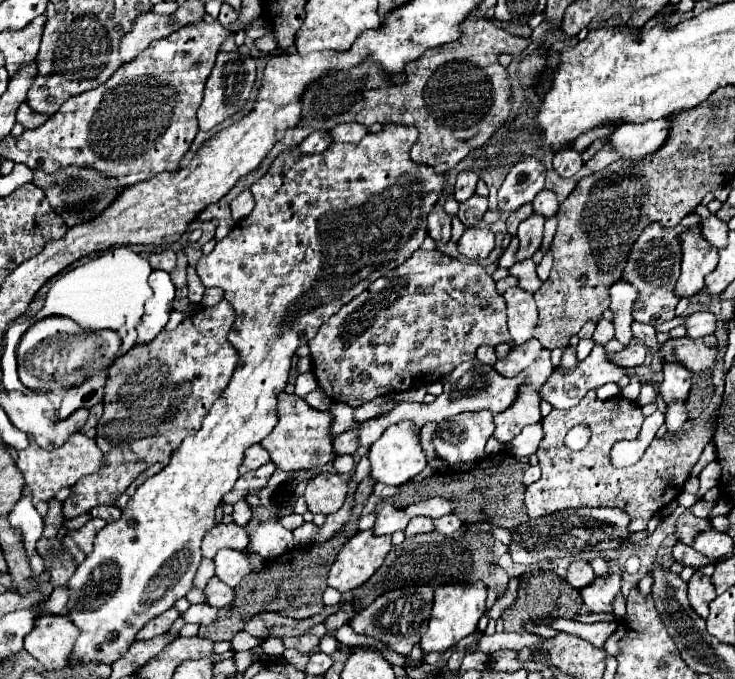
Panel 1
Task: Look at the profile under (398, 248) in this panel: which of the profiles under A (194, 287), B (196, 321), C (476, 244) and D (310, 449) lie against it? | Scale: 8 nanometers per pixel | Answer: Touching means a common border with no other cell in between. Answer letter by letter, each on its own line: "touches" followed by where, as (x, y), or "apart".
A: touches (199, 277)
B: touches (225, 386)
C: apart
D: touches (277, 417)

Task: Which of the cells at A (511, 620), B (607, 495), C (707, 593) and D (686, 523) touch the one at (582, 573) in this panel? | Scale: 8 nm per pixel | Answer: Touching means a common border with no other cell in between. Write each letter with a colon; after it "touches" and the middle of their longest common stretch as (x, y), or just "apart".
A: touches (571, 585)
B: apart
C: apart
D: apart

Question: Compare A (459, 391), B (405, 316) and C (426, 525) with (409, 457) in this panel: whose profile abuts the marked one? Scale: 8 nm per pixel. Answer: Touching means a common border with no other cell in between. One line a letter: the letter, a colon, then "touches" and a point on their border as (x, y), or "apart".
A: touches (392, 425)
B: apart
C: apart

